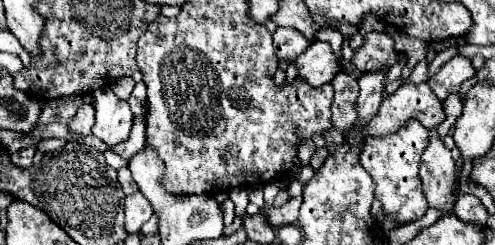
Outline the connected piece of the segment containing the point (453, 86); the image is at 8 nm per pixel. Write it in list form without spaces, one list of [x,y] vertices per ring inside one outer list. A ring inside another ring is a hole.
[[[454,56],[440,68],[440,72],[428,84],[440,100],[446,100],[446,96],[458,92],[462,82],[470,80],[472,74],[476,74],[472,62],[464,56]]]

